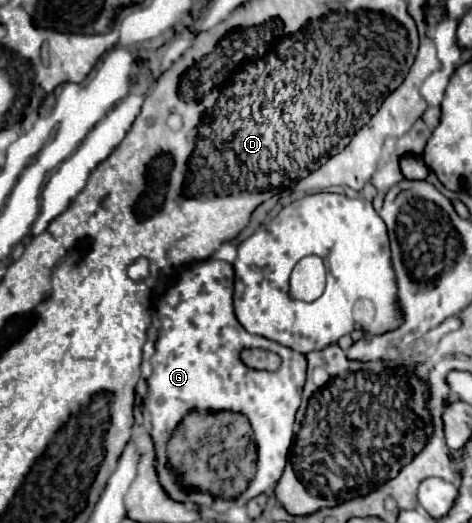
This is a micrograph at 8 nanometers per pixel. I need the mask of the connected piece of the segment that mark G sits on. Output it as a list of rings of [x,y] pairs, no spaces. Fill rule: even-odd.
[[[207,258],[201,262],[187,264],[181,272],[175,276],[177,280],[173,286],[169,286],[157,300],[155,304],[155,314],[161,322],[159,328],[159,338],[155,342],[155,354],[151,356],[151,366],[153,372],[147,378],[147,412],[151,414],[151,438],[155,444],[155,454],[157,454],[157,468],[159,470],[169,470],[167,464],[167,454],[163,448],[163,442],[169,442],[177,422],[185,418],[193,408],[201,412],[217,412],[217,410],[235,410],[241,412],[249,418],[251,428],[255,432],[257,440],[257,474],[255,480],[251,480],[249,488],[237,498],[241,504],[247,504],[251,498],[269,492],[277,486],[279,478],[283,476],[285,464],[287,464],[287,454],[293,442],[293,424],[295,424],[295,414],[301,404],[301,392],[305,384],[305,370],[307,370],[307,360],[305,354],[293,352],[287,346],[281,346],[277,342],[271,342],[263,336],[255,336],[245,332],[245,328],[237,322],[235,312],[233,312],[233,266],[229,262],[217,260],[217,258]],[[245,348],[265,348],[269,352],[275,352],[281,356],[281,366],[275,372],[265,372],[265,370],[255,370],[249,368],[241,362],[239,354]]]

